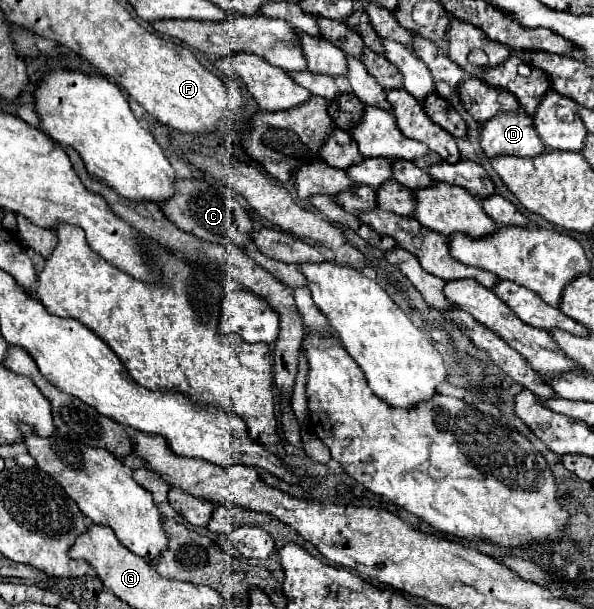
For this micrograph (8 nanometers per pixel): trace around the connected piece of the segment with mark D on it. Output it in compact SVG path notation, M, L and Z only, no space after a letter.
M524 111L498 113L480 125L480 147L490 159L494 155L532 157L544 151L534 131L532 117Z

